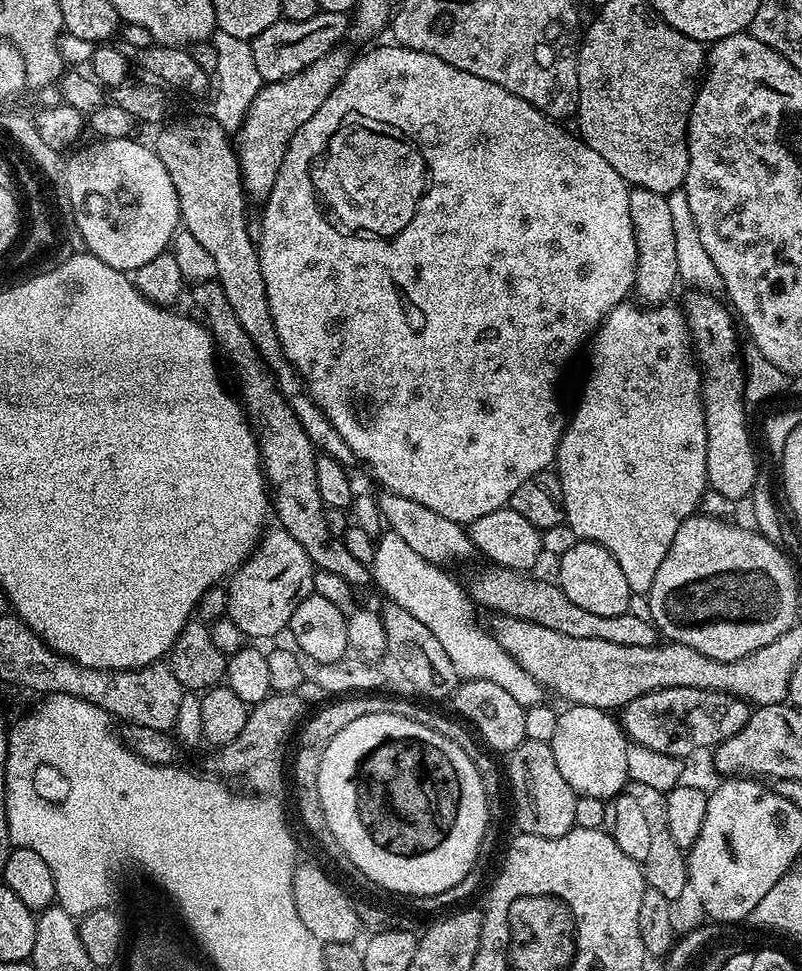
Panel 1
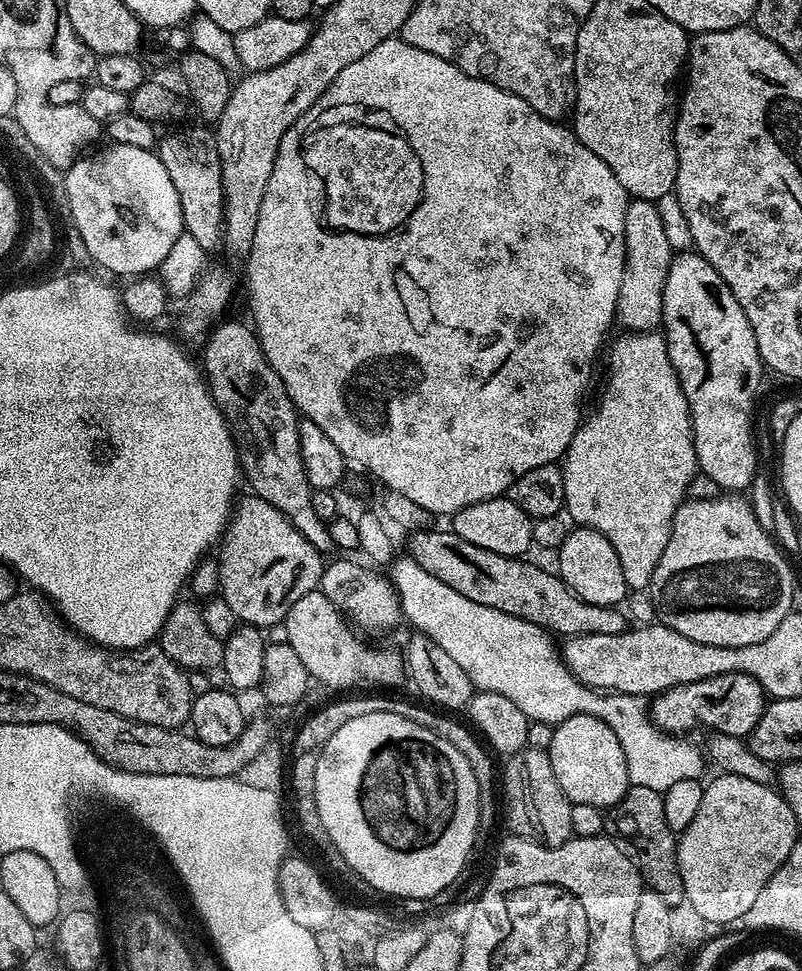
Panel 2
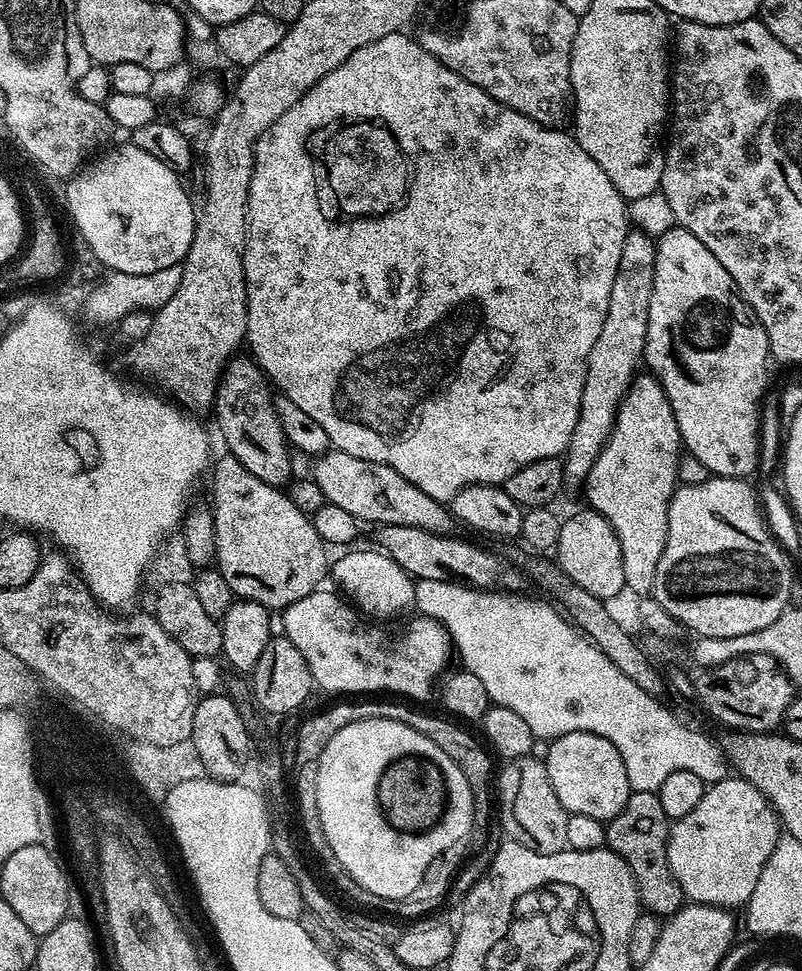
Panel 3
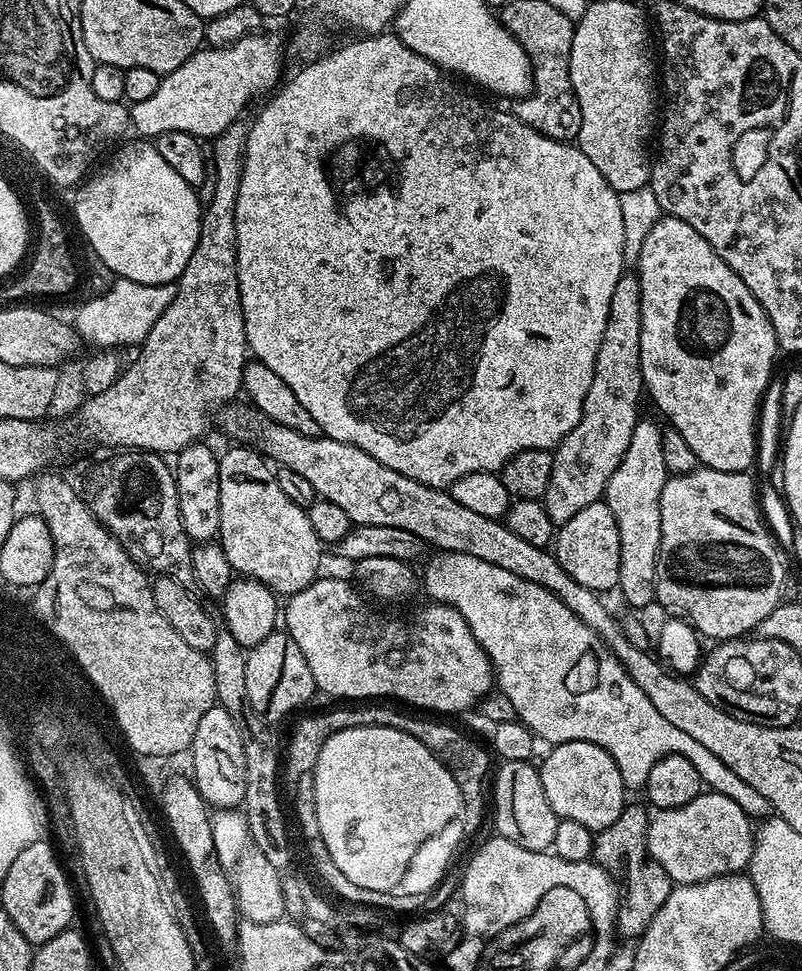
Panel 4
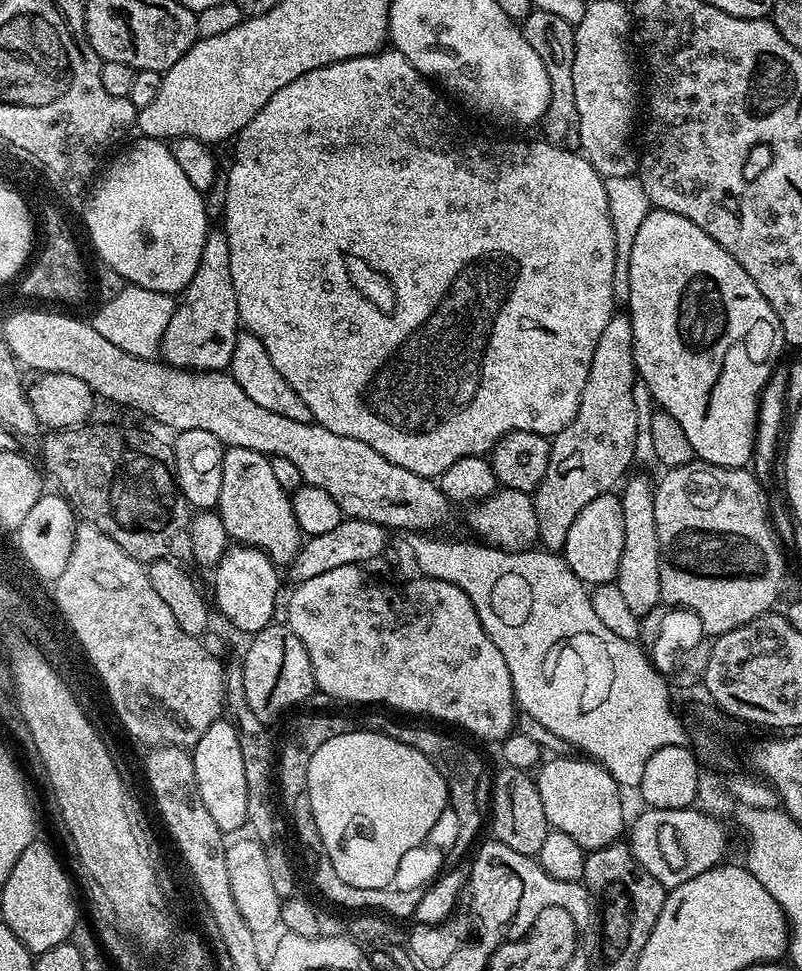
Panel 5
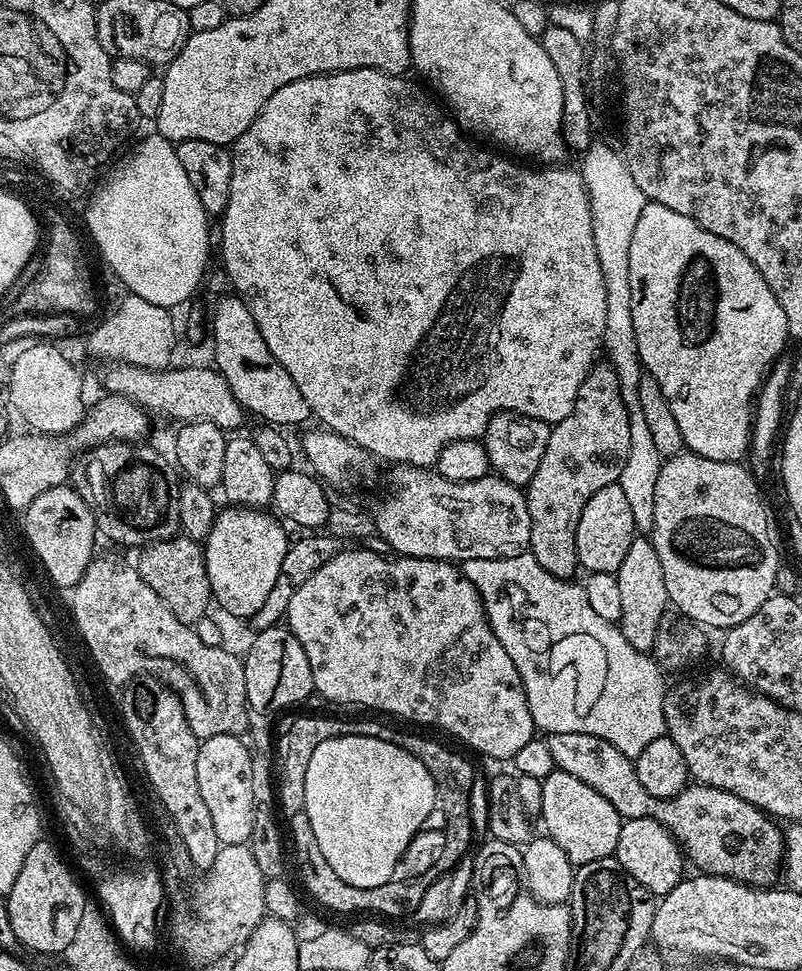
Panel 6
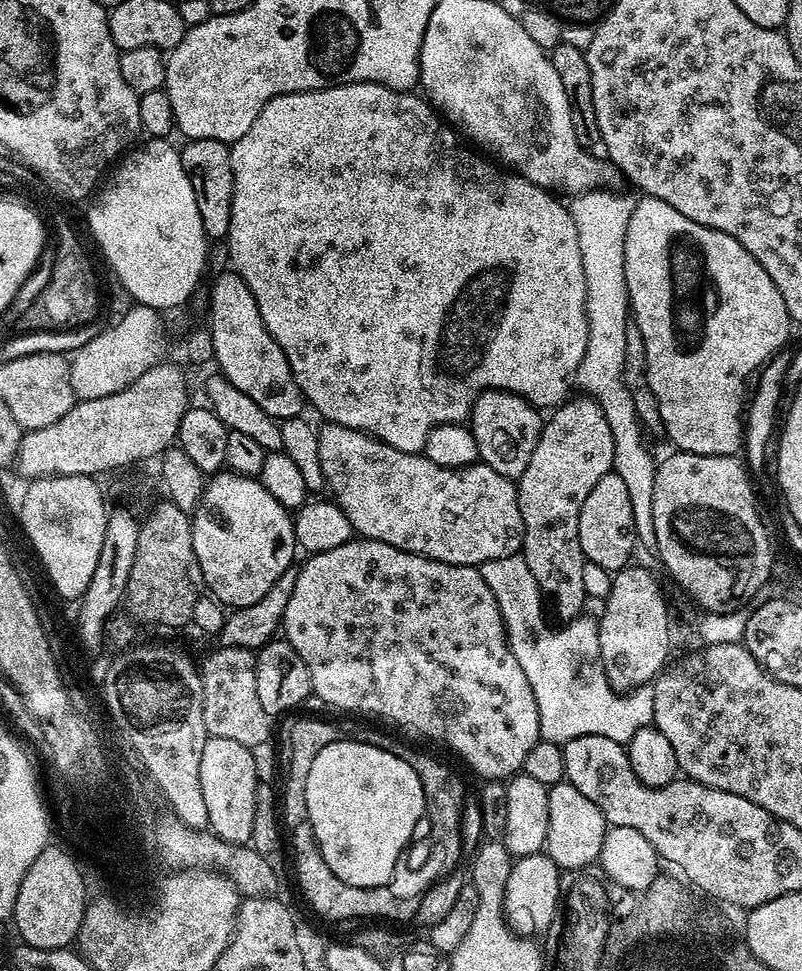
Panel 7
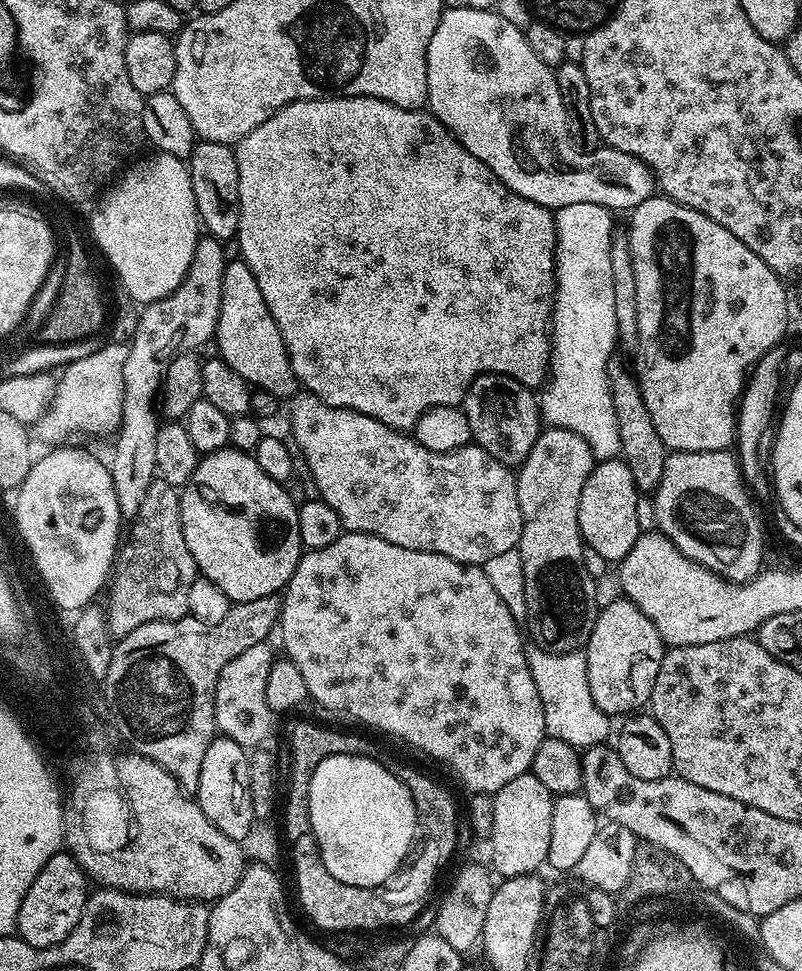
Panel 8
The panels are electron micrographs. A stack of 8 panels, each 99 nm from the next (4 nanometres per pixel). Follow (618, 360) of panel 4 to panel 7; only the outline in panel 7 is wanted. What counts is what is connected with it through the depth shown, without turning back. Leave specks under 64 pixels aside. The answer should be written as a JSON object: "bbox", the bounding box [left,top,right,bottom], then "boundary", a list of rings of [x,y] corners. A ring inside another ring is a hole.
{"bbox":[515,398,616,622],"boundary":[[[594,398],[583,399],[569,399],[549,415],[552,416],[549,420],[547,417],[543,421],[538,446],[534,446],[534,454],[530,454],[530,466],[526,466],[519,480],[515,481],[518,510],[522,510],[524,523],[522,555],[526,566],[530,566],[530,574],[534,574],[534,582],[538,582],[540,595],[544,597],[551,615],[556,615],[555,619],[560,622],[571,622],[585,611],[586,595],[582,582],[585,558],[578,542],[578,518],[582,514],[586,494],[594,490],[595,484],[607,472],[613,471],[616,462],[614,434],[610,434],[610,422],[606,422],[602,406]]]}

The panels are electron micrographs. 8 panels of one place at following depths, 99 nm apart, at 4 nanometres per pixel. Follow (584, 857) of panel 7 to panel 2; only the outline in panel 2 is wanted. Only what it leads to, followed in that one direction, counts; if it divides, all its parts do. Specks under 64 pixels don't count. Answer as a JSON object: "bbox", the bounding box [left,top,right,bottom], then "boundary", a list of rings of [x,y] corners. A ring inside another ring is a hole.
{"bbox":[547,712,628,810],"boundary":[[[580,712],[555,725],[554,742],[550,742],[547,753],[558,786],[562,786],[566,798],[573,804],[611,810],[628,793],[628,763],[622,742],[618,742],[618,734],[598,718]]]}

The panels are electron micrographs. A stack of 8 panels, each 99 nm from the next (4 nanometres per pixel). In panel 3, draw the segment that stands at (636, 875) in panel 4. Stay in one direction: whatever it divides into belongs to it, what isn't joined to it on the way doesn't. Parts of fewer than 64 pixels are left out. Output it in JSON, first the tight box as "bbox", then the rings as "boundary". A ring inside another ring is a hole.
{"bbox":[607,792,686,918],"boundary":[[[633,792],[629,796],[624,809],[614,819],[607,821],[607,847],[630,866],[636,879],[636,889],[640,895],[641,905],[652,915],[661,918],[673,916],[684,907],[686,897],[682,886],[678,886],[678,878],[670,870],[670,862],[666,854],[670,821],[662,810],[659,795],[654,792]]]}

